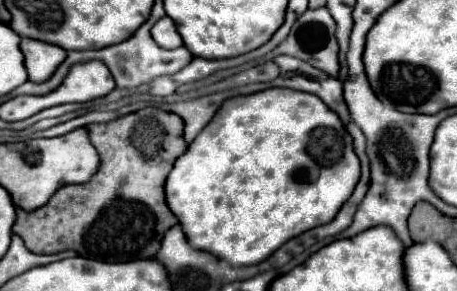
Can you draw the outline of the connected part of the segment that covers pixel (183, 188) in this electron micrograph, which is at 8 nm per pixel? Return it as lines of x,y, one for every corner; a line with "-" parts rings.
270,87
264,91
252,93
252,95
230,97
222,103
218,113
210,121
210,125
206,125
206,129
202,129
202,133
194,139
194,143
190,143
188,153
184,153
176,161
174,169
170,171
168,181
166,181
166,199
168,199
168,207
172,209
172,213
176,217
180,217
180,225
192,245
196,245
198,249
210,251
218,259
222,257
222,261
226,261
230,265
256,265
256,263
264,261
266,257
270,257
288,239
298,237
300,233
314,229
318,225
330,223
332,217
338,213
338,209
350,199
354,185
358,183
358,177
360,177
360,161
354,153
352,137
344,129
340,117
328,105
324,105
324,101
320,101
320,97
314,97
314,95
302,93
302,91
294,91
294,89
290,91
290,89
282,89
282,87

